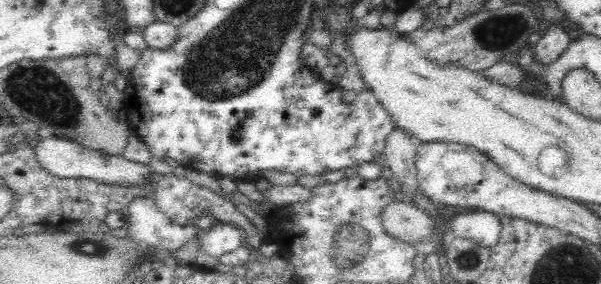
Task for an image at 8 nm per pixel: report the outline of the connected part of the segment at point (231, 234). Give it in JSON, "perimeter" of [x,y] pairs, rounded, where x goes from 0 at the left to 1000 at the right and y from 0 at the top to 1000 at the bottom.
{"perimeter":[[[361,782],[331,835],[331,866],[343,894],[366,908],[406,852],[404,817],[389,792]]]}

